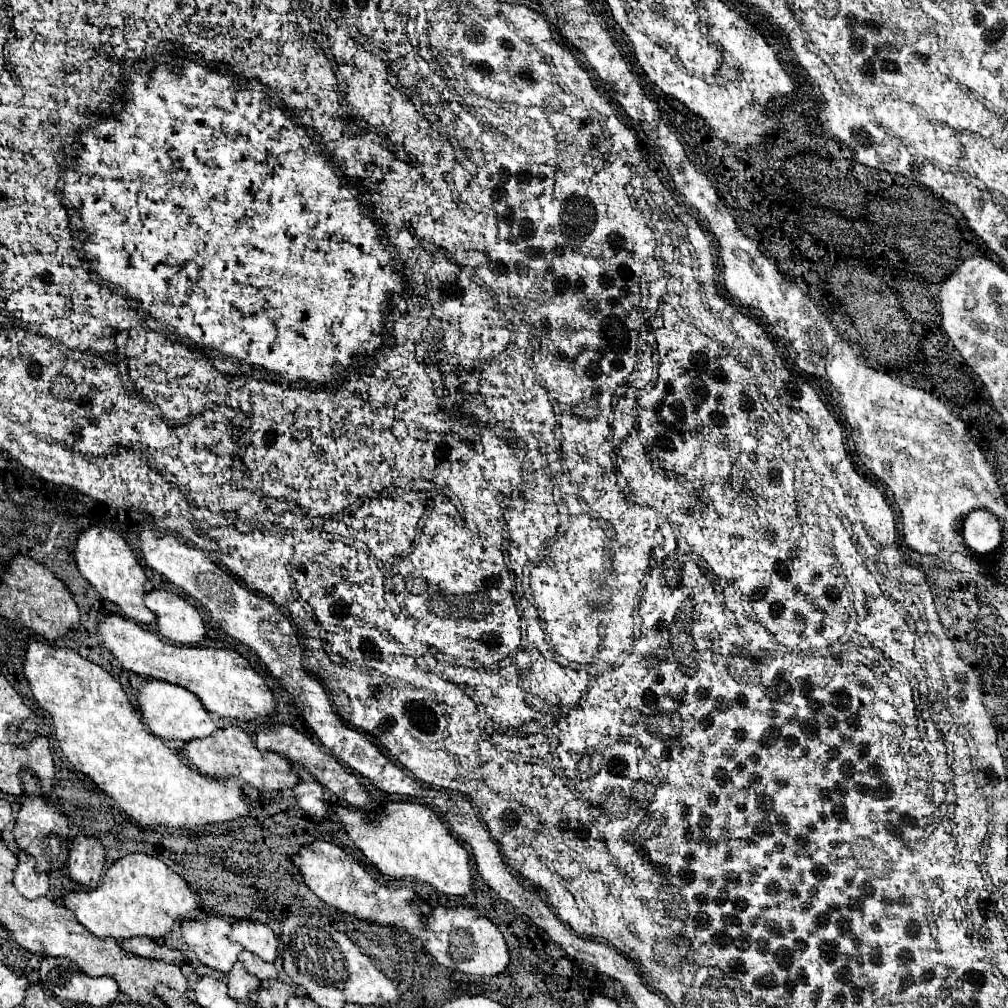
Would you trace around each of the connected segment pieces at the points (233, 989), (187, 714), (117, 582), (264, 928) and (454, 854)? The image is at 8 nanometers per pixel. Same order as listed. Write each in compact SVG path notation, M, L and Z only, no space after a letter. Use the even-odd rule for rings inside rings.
M235 963L233 971L229 971L229 975L227 975L227 985L229 985L229 997L231 999L251 1003L249 995L253 991L259 991L261 981L257 977L249 975L241 963Z
M147 679L147 683L139 687L137 703L139 703L139 711L143 713L143 721L151 729L151 733L175 747L183 747L193 739L209 737L219 729L211 719L209 711L205 709L205 705L201 703L201 699L197 699L197 695L193 695L189 689L181 685Z
M91 527L81 535L81 539L77 539L75 559L81 575L97 589L103 601L113 603L125 617L137 623L151 625L157 621L157 615L149 611L143 601L147 593L147 575L139 561L133 557L131 547L119 533L105 527Z
M239 921L231 929L231 939L267 963L275 963L277 957L281 957L279 939L269 925Z
M387 803L383 811L371 819L357 809L343 805L333 807L337 819L345 825L347 835L365 853L365 857L379 867L381 873L401 879L415 877L433 885L443 895L469 895L473 891L473 867L467 849L451 835L441 817L419 803Z

